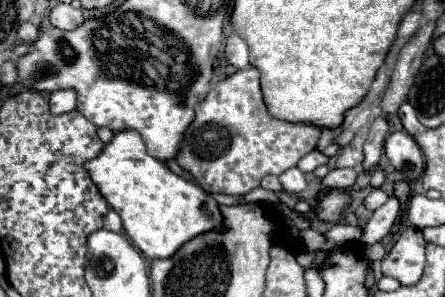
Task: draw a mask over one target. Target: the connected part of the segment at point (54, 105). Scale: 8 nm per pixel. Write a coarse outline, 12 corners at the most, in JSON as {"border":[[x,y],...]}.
{"border":[[72,89],[50,95],[52,115],[70,113],[76,107]]}

